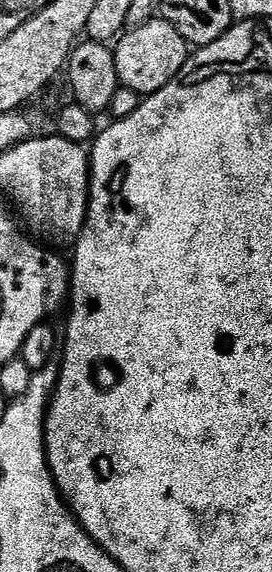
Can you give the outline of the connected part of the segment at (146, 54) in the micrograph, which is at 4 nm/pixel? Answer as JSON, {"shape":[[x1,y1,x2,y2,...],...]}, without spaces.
{"shape":[[154,17,142,27,133,27,120,36,115,47,117,77,138,96,155,95,169,86,191,54,190,44,163,17]]}

